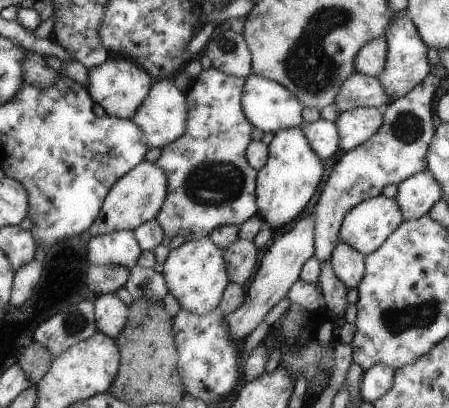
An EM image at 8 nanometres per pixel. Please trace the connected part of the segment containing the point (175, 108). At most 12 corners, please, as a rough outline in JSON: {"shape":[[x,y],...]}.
{"shape":[[154,80],[130,122],[162,149],[186,132],[186,95]]}

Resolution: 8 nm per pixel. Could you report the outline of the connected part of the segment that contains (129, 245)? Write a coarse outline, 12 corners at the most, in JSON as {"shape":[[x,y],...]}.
{"shape":[[133,230],[95,236],[92,265],[137,264],[142,248]]}

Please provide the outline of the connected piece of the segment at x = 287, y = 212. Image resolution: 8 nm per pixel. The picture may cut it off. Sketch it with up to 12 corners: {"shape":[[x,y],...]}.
{"shape":[[301,128],[280,129],[257,171],[257,213],[276,230],[302,214],[324,164]]}

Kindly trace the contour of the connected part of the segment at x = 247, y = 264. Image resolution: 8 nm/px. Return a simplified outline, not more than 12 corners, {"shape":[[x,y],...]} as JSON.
{"shape":[[253,240],[224,251],[231,283],[246,284],[258,266]]}

